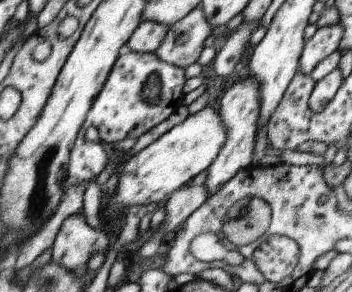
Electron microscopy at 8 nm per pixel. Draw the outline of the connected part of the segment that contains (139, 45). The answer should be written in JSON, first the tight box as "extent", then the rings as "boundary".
{"extent":[124,20,170,53],"boundary":[[[141,20],[130,39],[126,41],[124,49],[136,51],[138,53],[154,53],[162,39],[166,37],[170,27],[164,23],[154,22],[152,20]]]}

